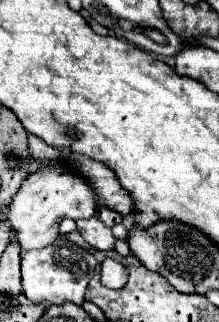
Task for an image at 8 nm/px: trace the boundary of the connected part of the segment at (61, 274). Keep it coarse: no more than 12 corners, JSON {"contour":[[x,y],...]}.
{"contour":[[63,242],[21,252],[23,292],[81,306],[95,258]]}

